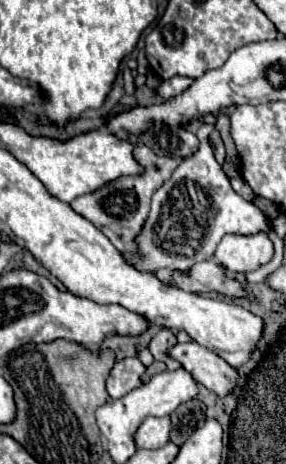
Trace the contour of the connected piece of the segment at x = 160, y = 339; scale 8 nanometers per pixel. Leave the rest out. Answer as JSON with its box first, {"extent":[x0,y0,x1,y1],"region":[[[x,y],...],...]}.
{"extent":[149,327,181,371],"region":[[[163,327],[163,329],[151,339],[151,343],[149,343],[149,351],[153,353],[153,357],[159,359],[159,361],[165,361],[169,371],[175,371],[175,369],[181,367],[177,361],[171,361],[171,359],[167,357],[167,353],[165,353],[165,351],[167,351],[171,345],[175,345],[175,343],[177,343],[177,339],[175,339],[173,331],[171,331],[171,329],[165,329],[165,327]]]}

